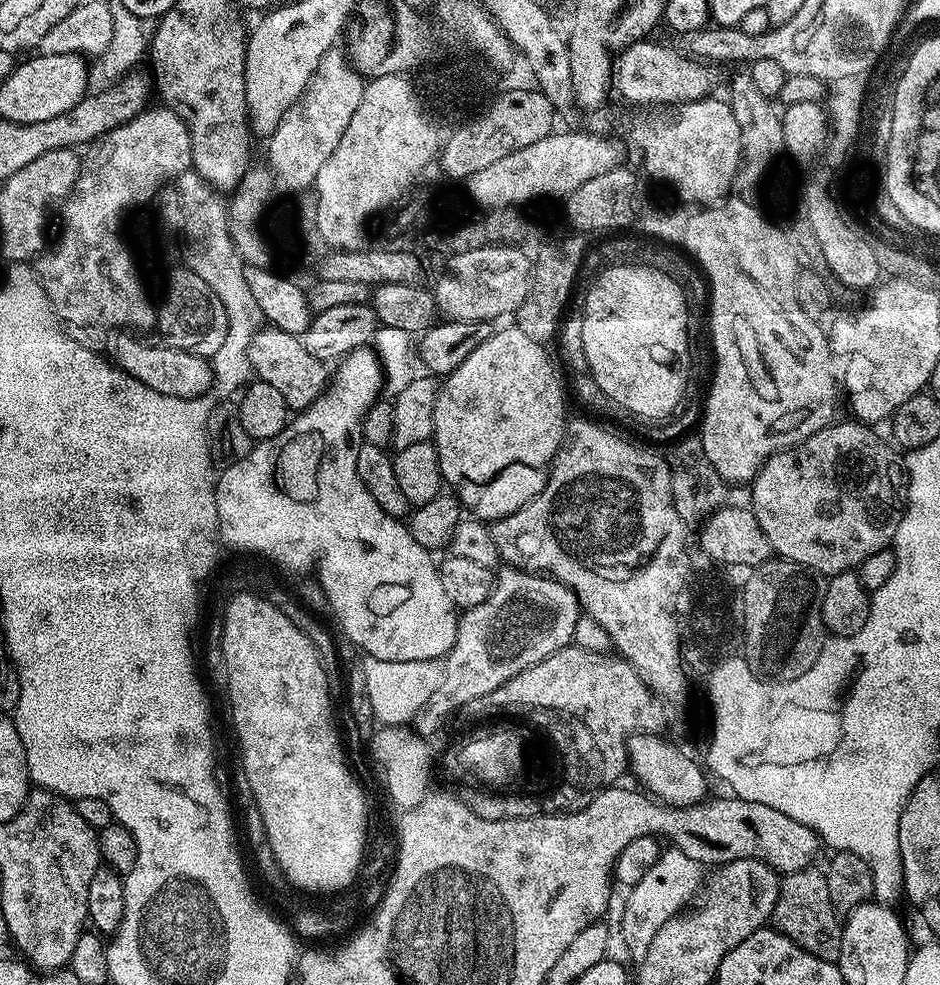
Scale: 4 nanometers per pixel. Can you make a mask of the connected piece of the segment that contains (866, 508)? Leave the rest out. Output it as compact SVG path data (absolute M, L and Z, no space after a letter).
M852 418L847 419L844 421L841 419L839 422L826 425L822 430L810 434L810 438L806 438L794 448L786 448L783 452L774 453L760 468L760 473L750 484L750 488L752 488L751 510L758 518L758 526L762 526L762 534L766 534L773 553L781 560L792 560L804 568L812 569L813 572L825 578L836 576L839 572L850 572L859 569L860 564L866 562L866 558L870 558L870 554L878 554L878 550L889 547L896 539L896 531L900 525L900 519L904 517L904 509L906 507L904 497L906 476L902 471L901 457L899 455L896 457L897 449L887 440L888 445L876 433L877 429L875 427L859 423Z

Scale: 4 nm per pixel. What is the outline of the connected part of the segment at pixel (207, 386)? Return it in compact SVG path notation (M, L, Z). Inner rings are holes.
M132 334L119 337L115 341L115 348L116 367L121 372L138 378L138 382L150 386L150 390L158 390L158 394L170 394L170 398L198 398L207 395L212 387L212 365L207 356L169 348L165 343L148 345Z

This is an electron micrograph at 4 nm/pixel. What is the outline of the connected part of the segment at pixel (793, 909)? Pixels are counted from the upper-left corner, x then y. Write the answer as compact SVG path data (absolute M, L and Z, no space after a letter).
M819 867L804 868L800 872L787 873L780 881L780 893L773 908L771 923L777 932L790 938L802 950L823 960L839 961L842 950L841 921L831 904L826 876Z

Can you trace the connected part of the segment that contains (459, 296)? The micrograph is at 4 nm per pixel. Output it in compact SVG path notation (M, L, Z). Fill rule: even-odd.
M501 242L449 255L448 265L437 278L434 287L439 315L449 320L496 322L499 316L511 317L515 314L532 285L534 263L531 255L527 256L522 249L516 247L520 246L509 246Z

